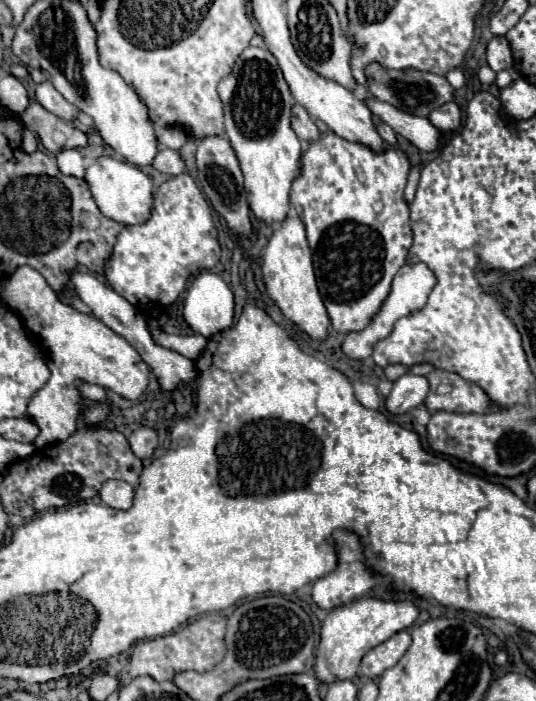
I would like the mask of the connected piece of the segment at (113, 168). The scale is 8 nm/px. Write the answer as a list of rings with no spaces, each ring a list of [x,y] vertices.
[[[100,156],[92,166],[86,168],[84,180],[90,186],[92,198],[96,200],[104,216],[120,224],[140,224],[150,216],[152,210],[152,180],[144,176],[136,166],[114,160],[110,156]]]

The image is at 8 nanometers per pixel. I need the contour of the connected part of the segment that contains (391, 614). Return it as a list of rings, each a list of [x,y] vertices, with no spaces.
[[[362,598],[346,606],[334,608],[322,622],[320,642],[314,652],[316,680],[320,684],[334,684],[336,680],[352,680],[358,674],[360,660],[368,650],[392,638],[396,632],[412,626],[416,618],[418,618],[418,608],[408,600],[396,602],[396,600]]]

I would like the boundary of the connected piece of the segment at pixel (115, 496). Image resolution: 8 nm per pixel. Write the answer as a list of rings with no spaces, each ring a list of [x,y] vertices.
[[[106,480],[100,490],[100,498],[106,506],[116,510],[130,510],[134,500],[134,488],[124,480]]]

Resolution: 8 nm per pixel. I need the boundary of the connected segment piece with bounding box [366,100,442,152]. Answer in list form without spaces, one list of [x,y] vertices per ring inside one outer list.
[[[366,100],[366,106],[372,110],[374,116],[384,120],[388,126],[392,126],[394,132],[410,140],[420,152],[434,152],[440,148],[442,134],[428,118],[400,112],[398,108],[380,100]]]

